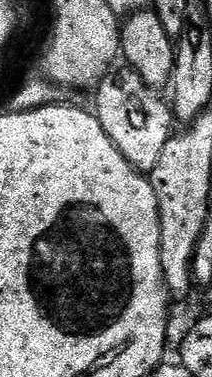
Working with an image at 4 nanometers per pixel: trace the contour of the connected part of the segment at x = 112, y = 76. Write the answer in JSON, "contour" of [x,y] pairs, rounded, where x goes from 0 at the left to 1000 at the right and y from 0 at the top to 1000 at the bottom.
{"contour":[[[547,178],[495,194],[472,223],[448,228],[443,247],[453,247],[443,297],[462,326],[481,326],[481,347],[500,347],[538,390],[575,401],[594,432],[627,438],[656,459],[712,464],[821,350],[807,276],[778,260],[769,268],[741,239],[670,220],[660,202],[599,178]]]}

